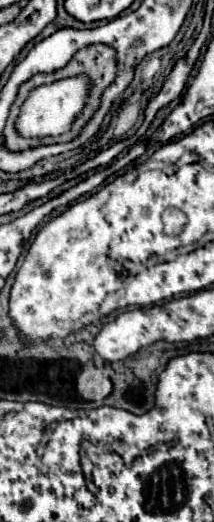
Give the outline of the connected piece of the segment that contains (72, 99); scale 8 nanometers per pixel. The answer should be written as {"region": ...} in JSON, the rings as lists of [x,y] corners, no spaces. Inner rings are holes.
{"region":[[[78,75],[78,77],[62,79],[62,81],[34,89],[20,109],[16,129],[24,137],[46,137],[46,135],[60,135],[60,133],[68,131],[72,121],[76,119],[76,115],[80,113],[80,109],[86,103],[88,87],[90,87],[88,79],[84,75]]]}

